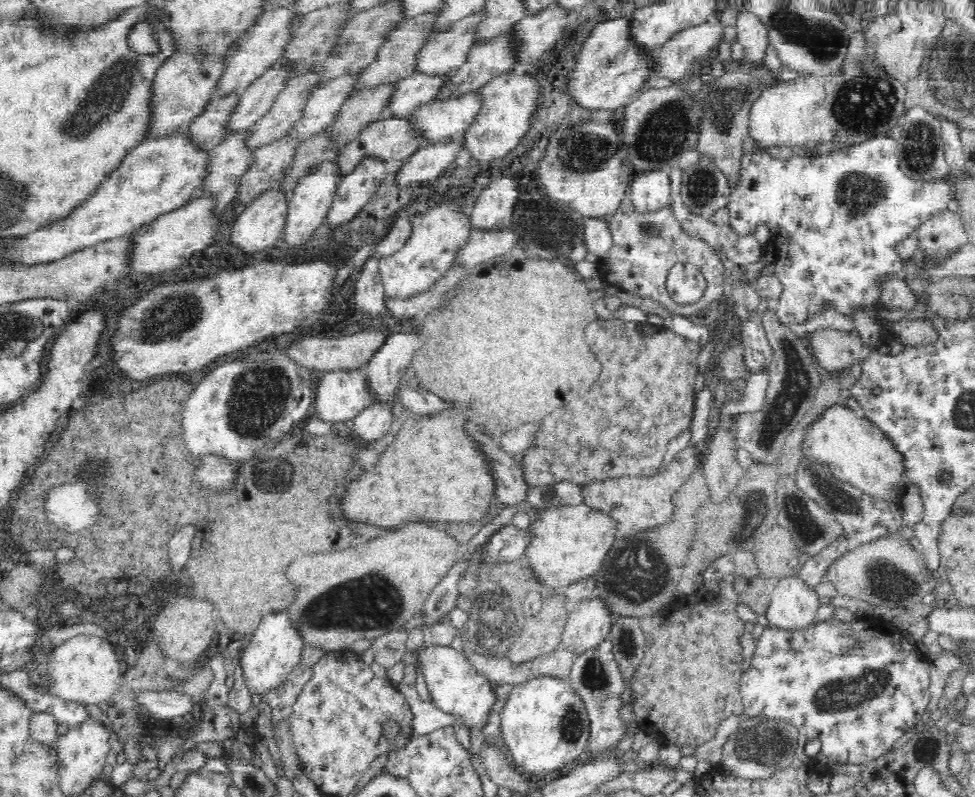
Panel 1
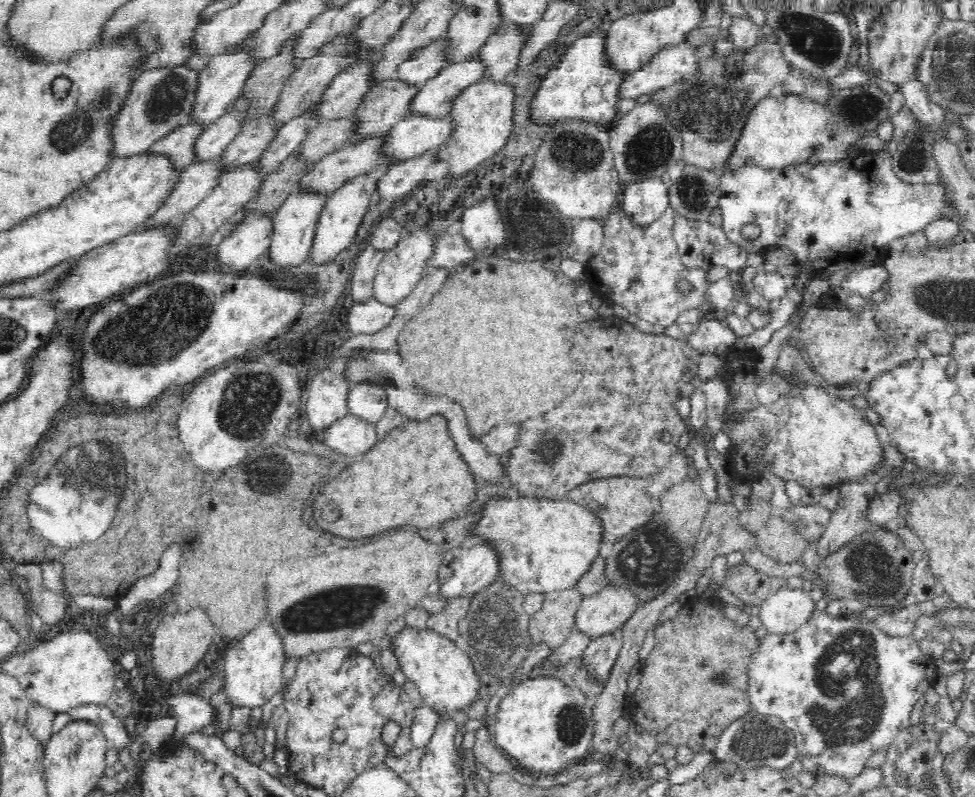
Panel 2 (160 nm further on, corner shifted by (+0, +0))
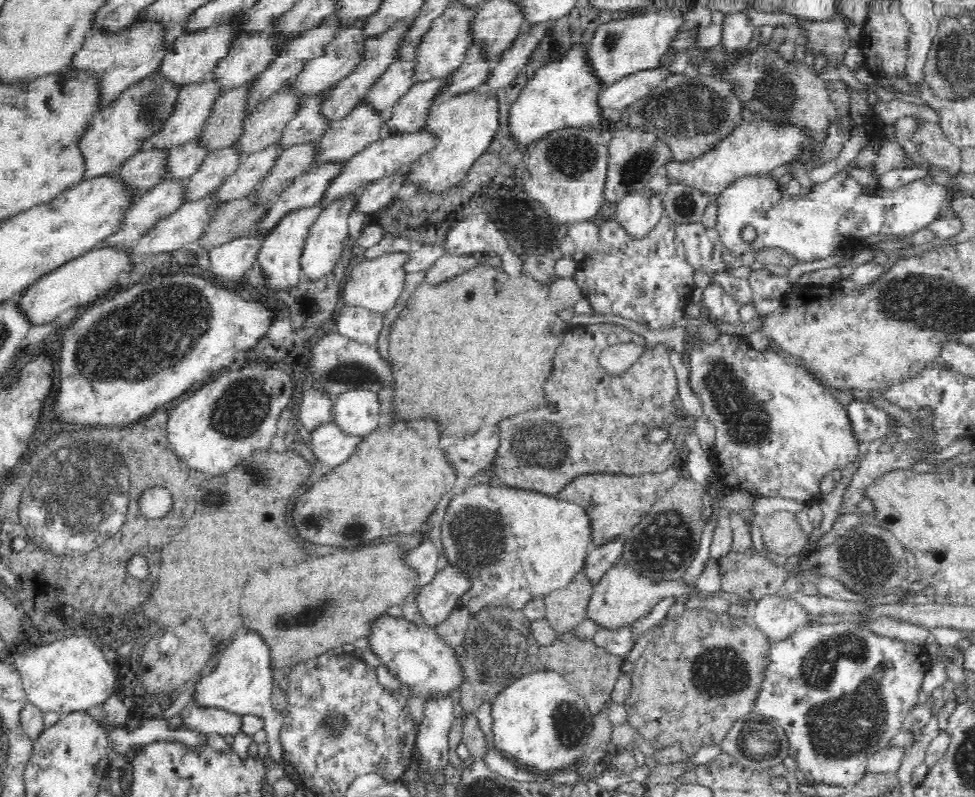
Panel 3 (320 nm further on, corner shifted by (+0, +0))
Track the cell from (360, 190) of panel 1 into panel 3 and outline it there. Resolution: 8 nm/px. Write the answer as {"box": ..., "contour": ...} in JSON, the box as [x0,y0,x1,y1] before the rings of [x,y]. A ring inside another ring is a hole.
{"box":[300,192,358,278],"contour":[[[354,192],[329,200],[314,221],[306,239],[302,258],[300,258],[303,274],[308,275],[308,278],[318,278],[318,276],[330,274],[334,270],[340,254],[344,252],[344,246],[346,246],[344,242],[350,237],[348,218],[350,218],[350,214],[356,209],[357,196],[358,192]]]}

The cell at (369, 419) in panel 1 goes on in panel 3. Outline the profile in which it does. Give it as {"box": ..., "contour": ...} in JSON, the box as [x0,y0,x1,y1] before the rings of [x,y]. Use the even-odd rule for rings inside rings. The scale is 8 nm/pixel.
{"box":[306,421,363,470],"contour":[[[330,421],[306,435],[306,440],[316,460],[329,470],[344,464],[359,450],[363,437],[349,434],[336,421]]]}

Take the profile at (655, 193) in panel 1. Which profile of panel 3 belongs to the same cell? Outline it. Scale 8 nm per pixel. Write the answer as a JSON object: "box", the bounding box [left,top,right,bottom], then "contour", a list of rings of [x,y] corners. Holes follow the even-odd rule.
{"box":[614,186,665,237],"contour":[[[639,186],[616,203],[614,219],[634,237],[643,237],[665,214],[663,197]]]}

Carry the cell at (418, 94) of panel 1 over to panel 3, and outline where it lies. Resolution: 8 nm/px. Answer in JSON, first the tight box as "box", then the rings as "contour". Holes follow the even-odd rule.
{"box":[318,99,387,161],"contour":[[[362,99],[344,118],[333,121],[318,141],[320,161],[350,160],[383,135],[387,118],[368,99]]]}

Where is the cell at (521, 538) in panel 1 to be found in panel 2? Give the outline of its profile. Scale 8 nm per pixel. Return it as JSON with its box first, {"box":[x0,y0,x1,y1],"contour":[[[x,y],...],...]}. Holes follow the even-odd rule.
{"box":[438,539,502,600],"contour":[[[490,539],[474,544],[472,548],[461,546],[458,549],[453,548],[446,551],[442,560],[442,568],[438,572],[440,596],[448,600],[450,597],[470,597],[482,592],[488,584],[499,578],[500,560],[502,560],[502,555],[498,553],[498,549],[494,547]]]}

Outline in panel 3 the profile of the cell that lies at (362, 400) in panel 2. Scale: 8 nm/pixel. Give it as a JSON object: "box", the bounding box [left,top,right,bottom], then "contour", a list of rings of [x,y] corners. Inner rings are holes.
{"box":[332,387,380,438],"contour":[[[357,387],[334,400],[332,421],[336,421],[345,432],[364,438],[380,428],[380,400],[376,392]]]}

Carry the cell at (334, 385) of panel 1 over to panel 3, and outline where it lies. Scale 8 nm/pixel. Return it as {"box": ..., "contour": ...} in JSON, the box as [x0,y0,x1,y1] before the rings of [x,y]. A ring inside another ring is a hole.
{"box":[299,388,335,435],"contour":[[[312,388],[308,392],[304,392],[304,398],[299,405],[299,422],[302,430],[306,428],[306,435],[334,418],[335,400],[326,390]]]}

